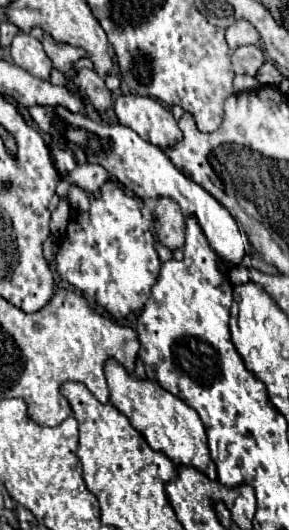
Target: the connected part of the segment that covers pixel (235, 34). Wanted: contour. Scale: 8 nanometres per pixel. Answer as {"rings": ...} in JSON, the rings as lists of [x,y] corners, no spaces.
{"rings":[[[238,20],[226,28],[226,42],[230,48],[238,48],[238,46],[246,46],[246,44],[258,44],[258,40],[260,40],[260,34],[246,20]]]}

